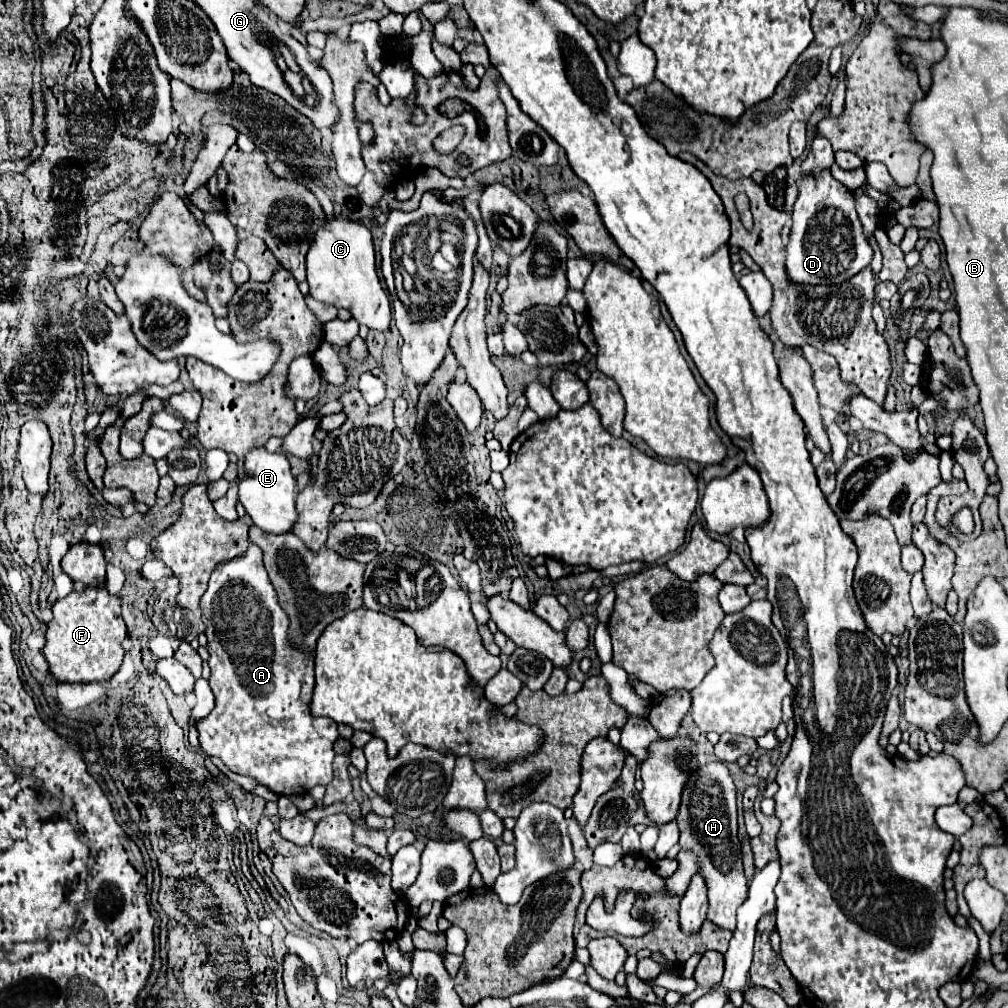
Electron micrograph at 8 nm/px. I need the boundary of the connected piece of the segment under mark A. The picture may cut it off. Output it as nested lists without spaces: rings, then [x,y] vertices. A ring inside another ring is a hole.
[[[250,545],[244,555],[220,563],[212,571],[200,609],[210,651],[208,665],[212,675],[208,681],[216,699],[212,713],[198,723],[198,739],[204,753],[220,759],[232,773],[256,779],[276,795],[306,795],[314,785],[328,785],[332,781],[334,741],[338,739],[336,723],[326,717],[310,717],[314,653],[300,653],[288,645],[288,617],[278,605],[258,545]]]

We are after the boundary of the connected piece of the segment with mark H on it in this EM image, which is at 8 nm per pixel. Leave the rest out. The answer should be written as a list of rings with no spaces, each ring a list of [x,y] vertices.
[[[722,761],[698,765],[696,771],[690,773],[682,791],[676,823],[680,829],[680,853],[676,855],[678,869],[666,879],[664,893],[670,897],[684,897],[690,879],[700,873],[708,887],[708,921],[720,929],[734,931],[736,909],[746,901],[748,881],[742,873],[742,849],[736,823],[736,787]]]

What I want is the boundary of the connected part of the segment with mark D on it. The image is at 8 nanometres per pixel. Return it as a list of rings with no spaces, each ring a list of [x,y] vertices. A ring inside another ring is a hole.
[[[822,169],[822,173],[802,177],[800,193],[792,211],[792,231],[786,245],[786,273],[794,285],[840,285],[854,277],[858,271],[868,267],[872,261],[872,247],[862,235],[862,225],[858,221],[854,209],[854,195],[840,181],[836,181],[830,169]]]

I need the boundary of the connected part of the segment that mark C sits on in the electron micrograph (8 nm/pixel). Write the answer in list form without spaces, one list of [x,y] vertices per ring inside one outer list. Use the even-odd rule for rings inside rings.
[[[340,213],[326,217],[326,223],[318,227],[306,253],[306,275],[310,297],[316,301],[348,309],[352,319],[376,331],[386,331],[390,327],[390,295],[378,281],[372,235],[362,223],[344,219]]]

